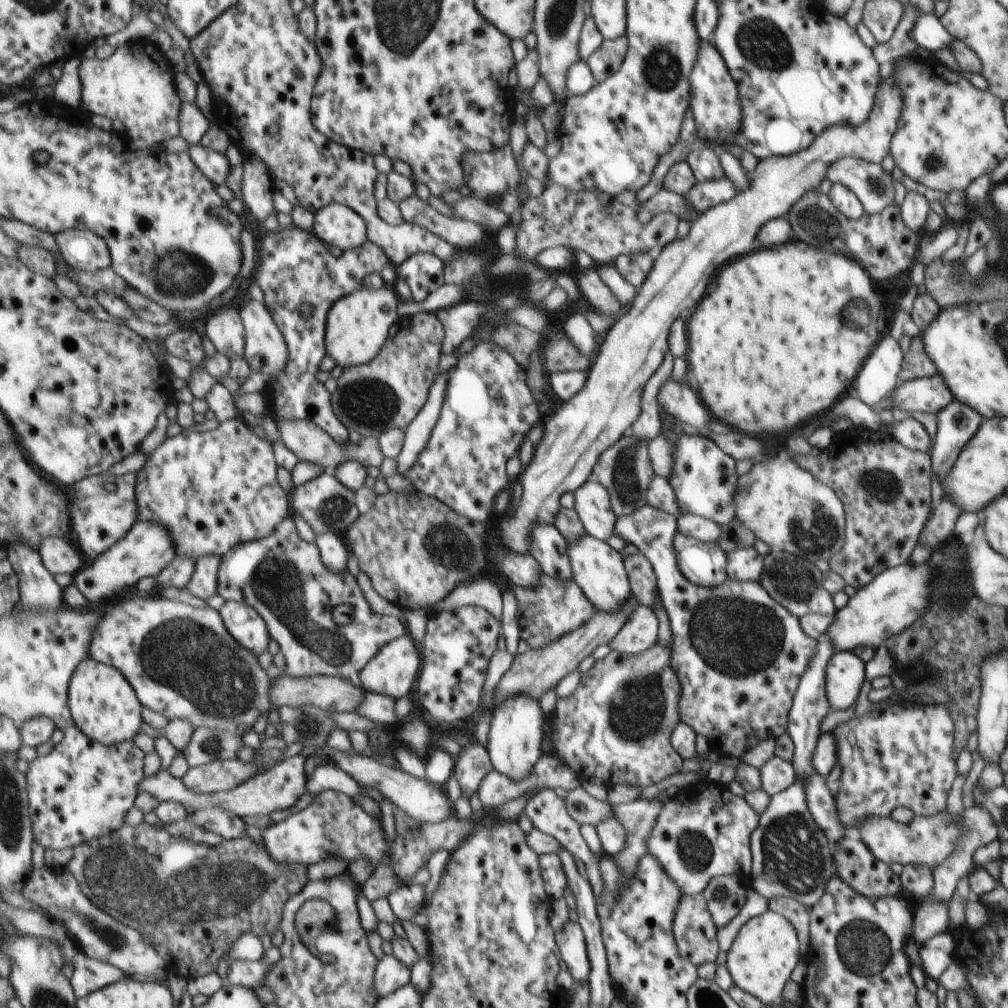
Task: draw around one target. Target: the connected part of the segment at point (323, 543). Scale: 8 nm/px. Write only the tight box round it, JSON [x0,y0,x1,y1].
[315,533,351,574]

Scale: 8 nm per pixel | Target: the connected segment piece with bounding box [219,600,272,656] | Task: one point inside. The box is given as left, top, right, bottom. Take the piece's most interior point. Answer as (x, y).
(244, 622)

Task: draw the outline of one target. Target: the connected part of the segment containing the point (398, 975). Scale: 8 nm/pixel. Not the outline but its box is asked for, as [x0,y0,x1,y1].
[375,954,411,998]

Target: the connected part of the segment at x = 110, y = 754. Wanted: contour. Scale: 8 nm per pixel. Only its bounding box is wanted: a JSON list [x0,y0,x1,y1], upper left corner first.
[26,724,146,851]

